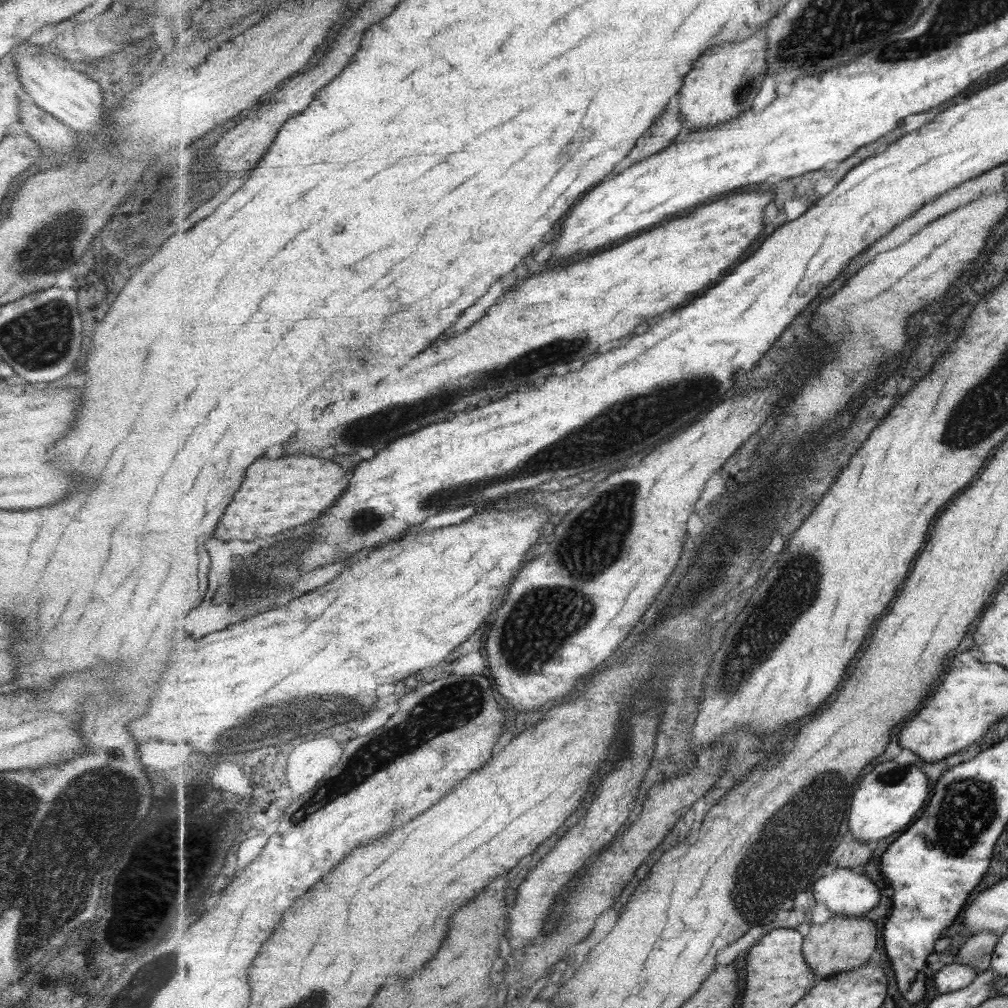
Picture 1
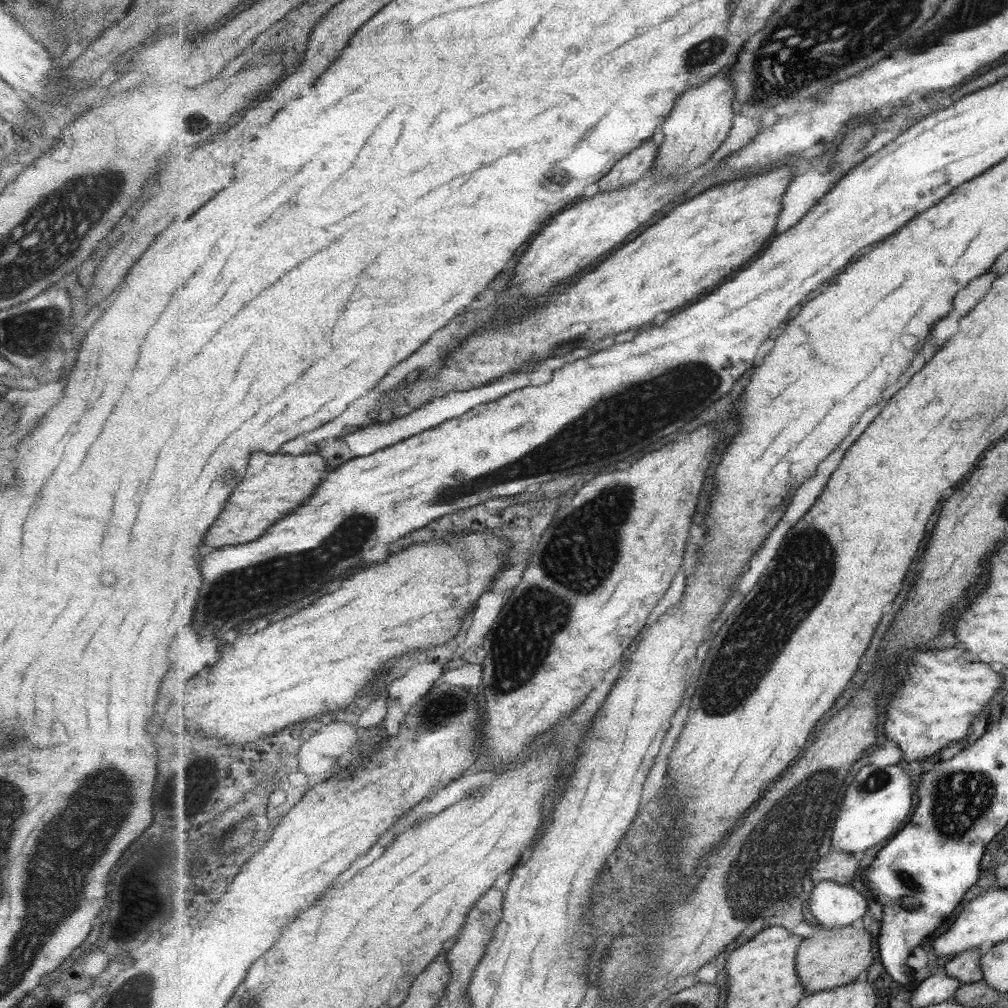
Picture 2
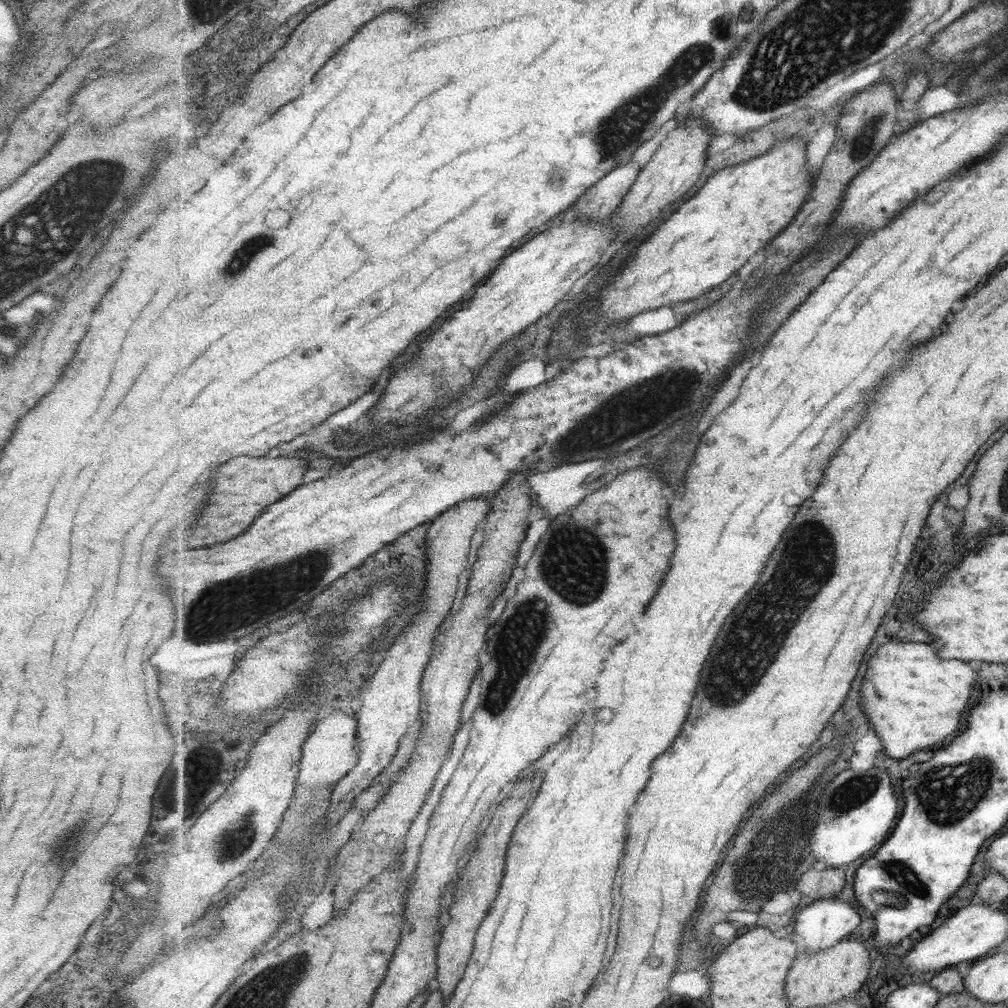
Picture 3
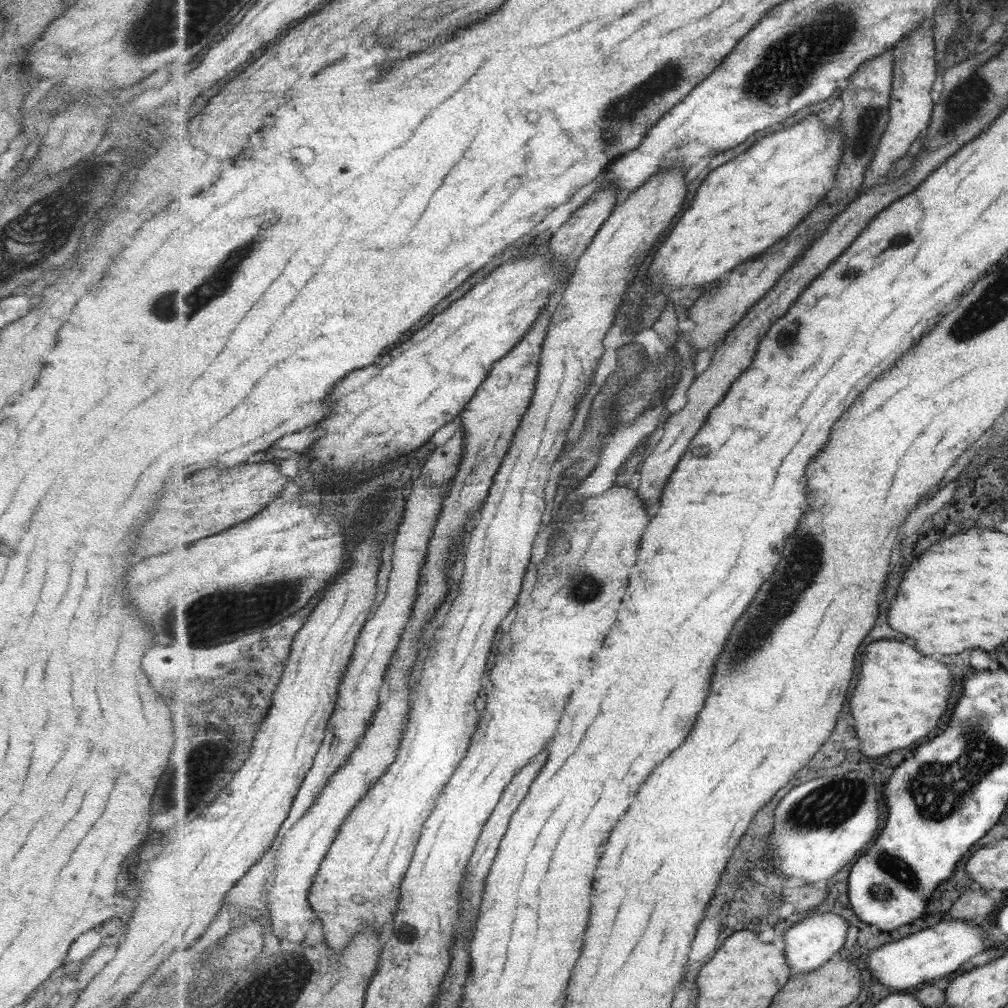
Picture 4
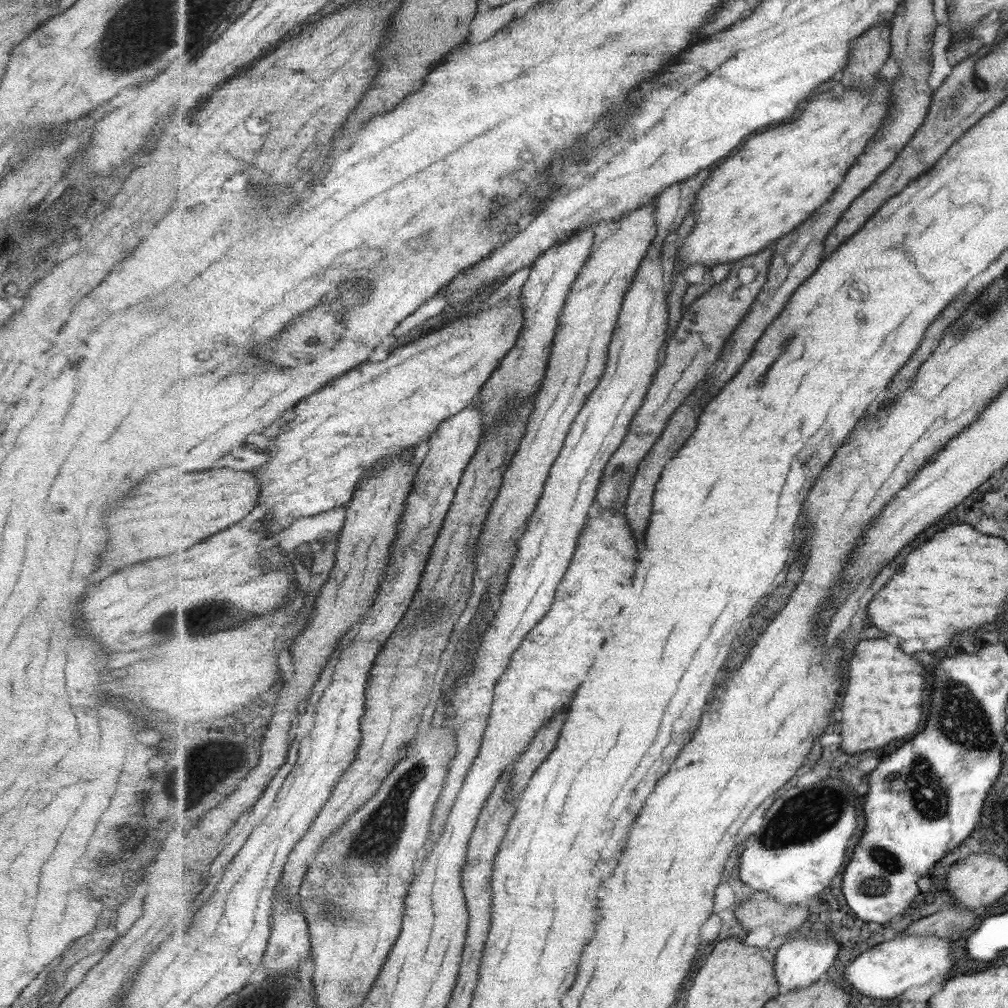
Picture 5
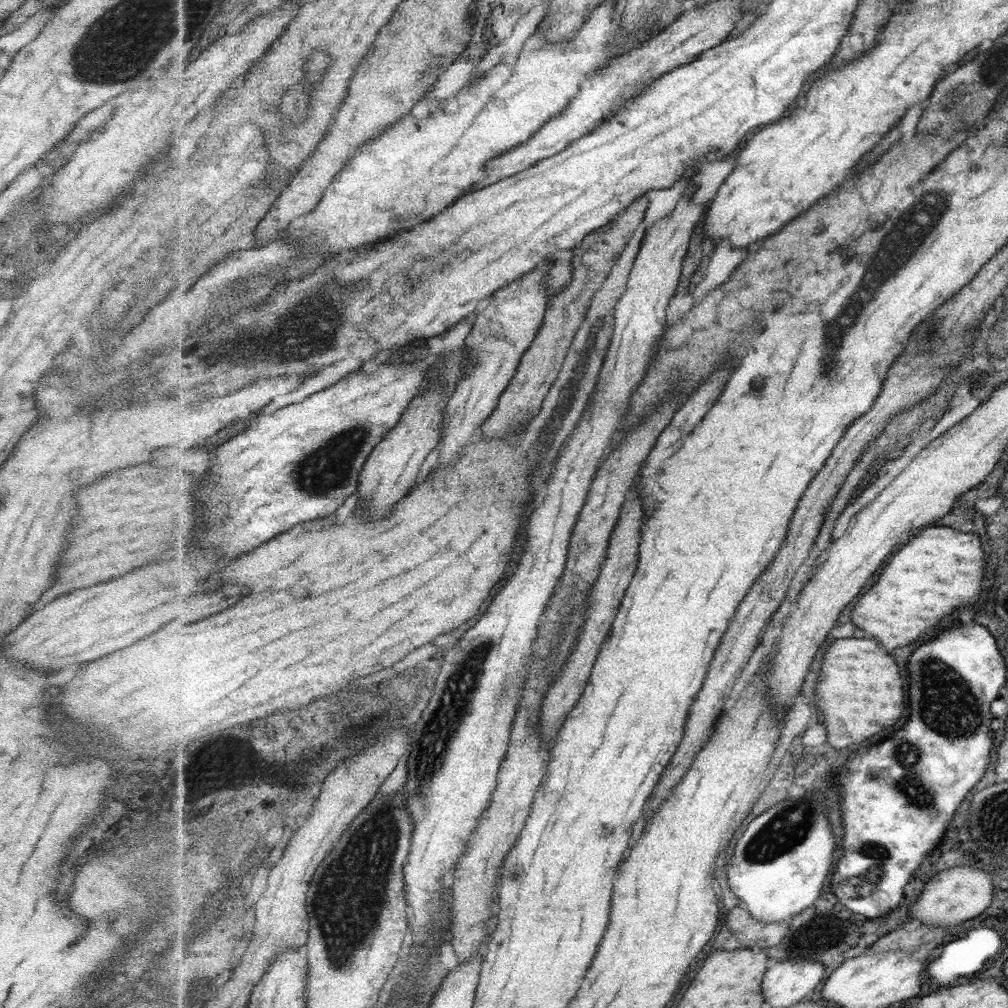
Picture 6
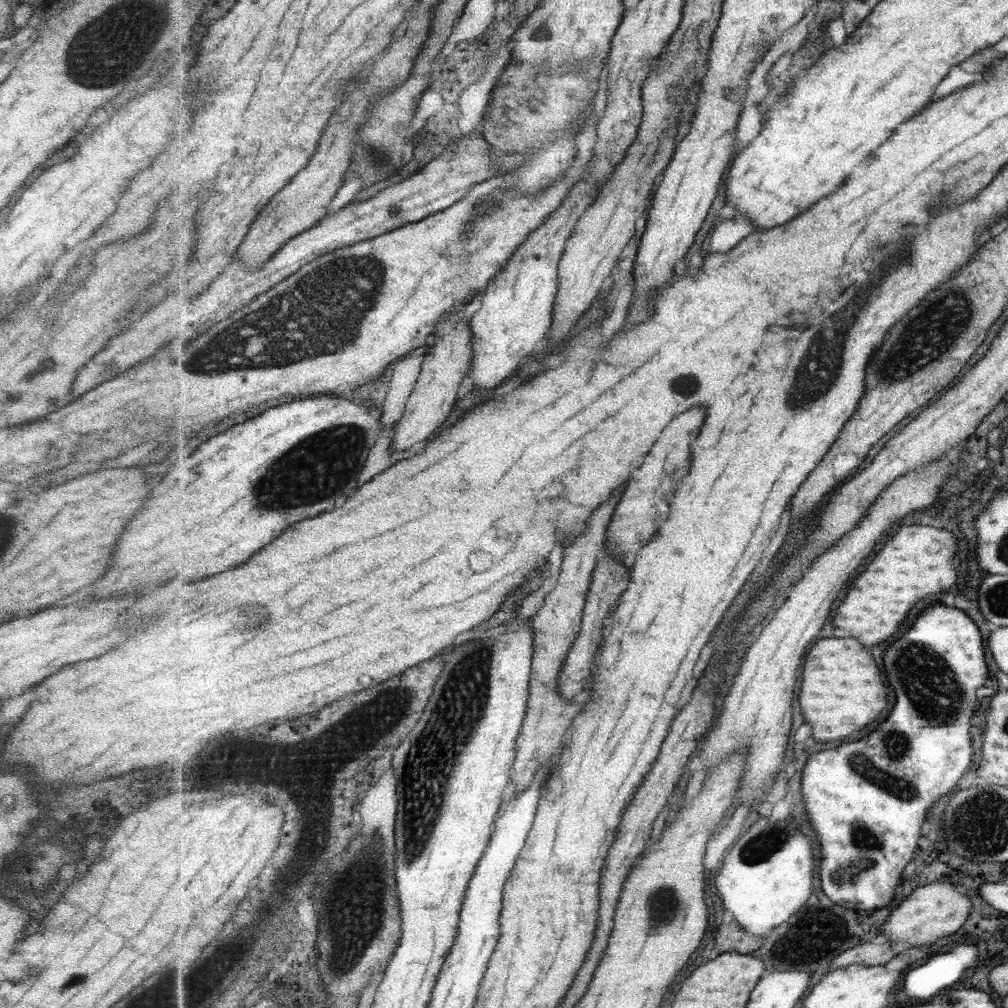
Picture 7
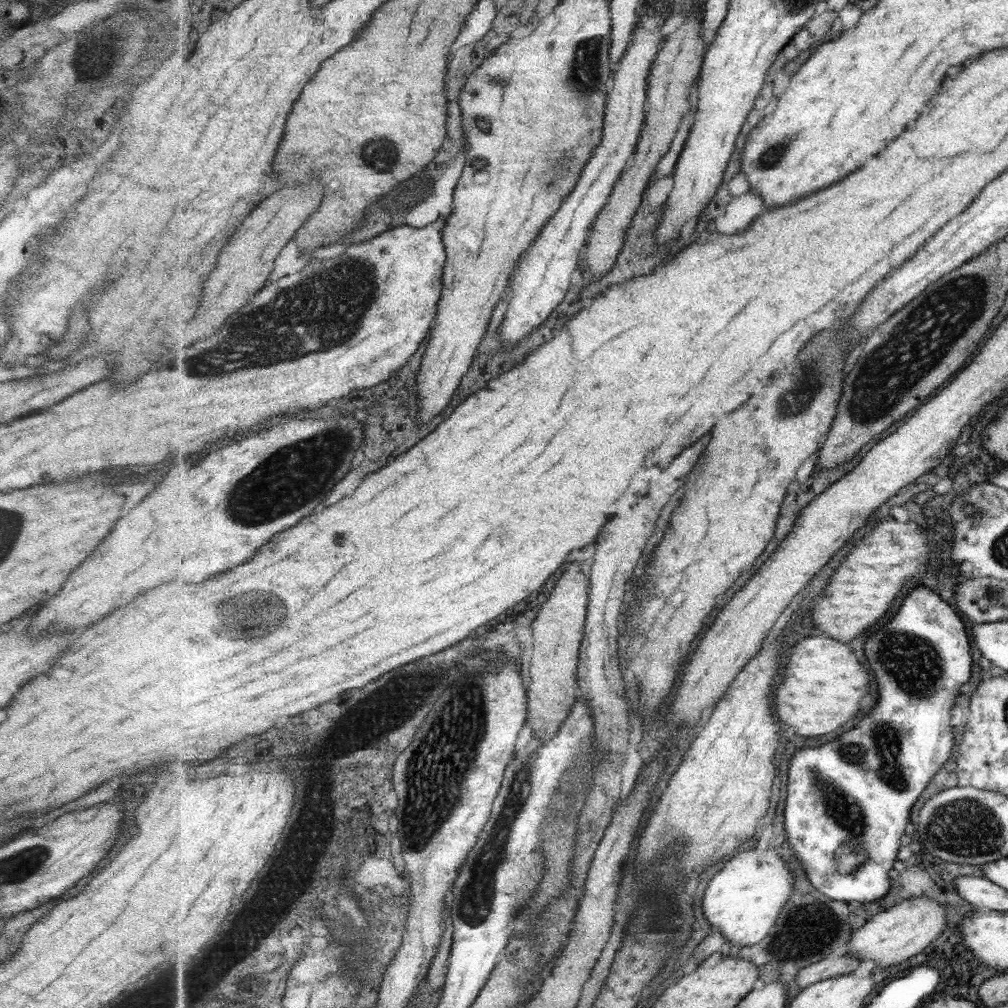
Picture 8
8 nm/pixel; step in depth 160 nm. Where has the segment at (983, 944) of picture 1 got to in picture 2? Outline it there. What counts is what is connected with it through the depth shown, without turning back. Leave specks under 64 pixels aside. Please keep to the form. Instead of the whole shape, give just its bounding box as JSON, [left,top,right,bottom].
[946,945,992,984]

